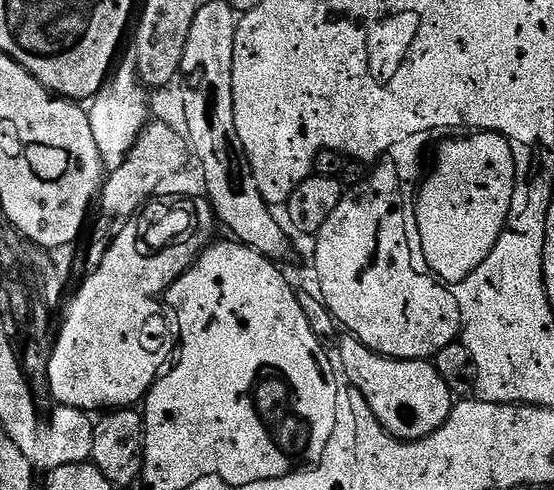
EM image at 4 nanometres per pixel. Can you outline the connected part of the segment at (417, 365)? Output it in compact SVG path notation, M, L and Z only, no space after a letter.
M345 334L339 340L343 374L361 391L374 417L395 439L427 439L450 417L454 406L452 390L442 381L435 362L423 359L388 359L371 351L362 341Z

